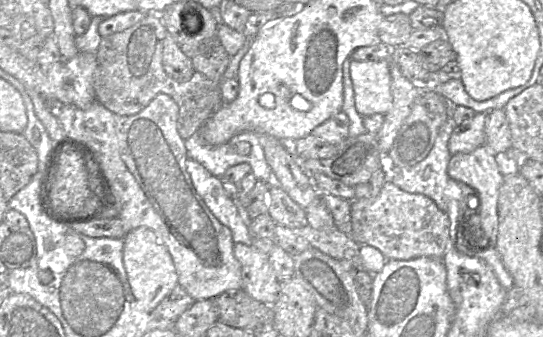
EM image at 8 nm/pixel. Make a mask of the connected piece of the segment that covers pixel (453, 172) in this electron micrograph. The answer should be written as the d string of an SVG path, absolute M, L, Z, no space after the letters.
M482 145L469 153L457 153L451 156L448 165L448 175L453 180L463 182L472 187L479 197L480 206L475 202L473 195L467 197L468 209L475 207L479 213L480 236L491 246L496 246L498 235L498 198L504 175L500 169L499 157L493 154L486 145Z

